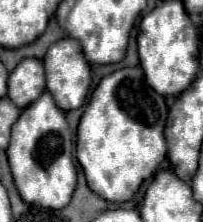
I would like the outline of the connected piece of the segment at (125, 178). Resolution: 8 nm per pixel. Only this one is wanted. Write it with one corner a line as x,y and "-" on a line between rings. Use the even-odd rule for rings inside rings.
140,66
136,68
120,68
100,80
96,90
90,96
88,108
78,126
78,146
76,158
86,174
88,186
108,202
128,202
134,198
144,180
154,176
158,164
166,158
164,144
164,126
166,126
168,106
166,100
156,94
144,80
144,72

